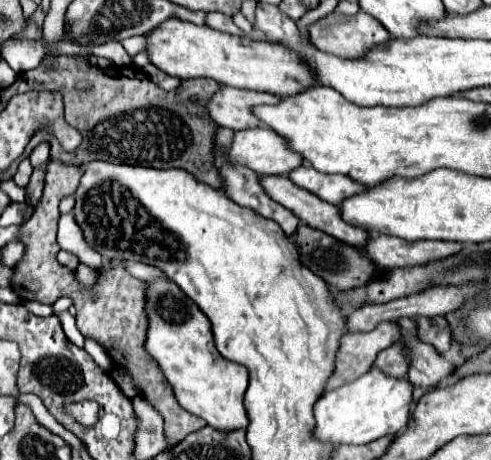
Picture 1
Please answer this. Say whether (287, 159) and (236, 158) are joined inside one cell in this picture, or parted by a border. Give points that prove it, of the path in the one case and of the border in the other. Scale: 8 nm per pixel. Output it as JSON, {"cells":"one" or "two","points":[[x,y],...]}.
{"cells":"one","points":[[269,152]]}

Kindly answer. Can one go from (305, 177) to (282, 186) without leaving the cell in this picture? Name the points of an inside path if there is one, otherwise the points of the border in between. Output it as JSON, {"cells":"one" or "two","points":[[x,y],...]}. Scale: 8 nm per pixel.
{"cells":"two","points":[[288,176],[297,186],[313,192],[321,200],[325,200],[329,204],[338,205]]}

